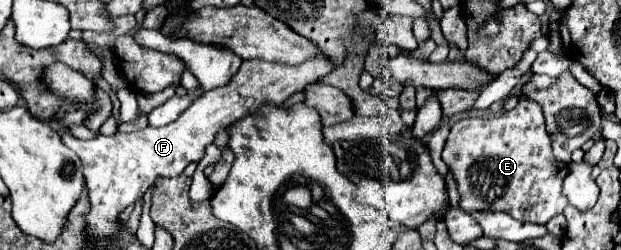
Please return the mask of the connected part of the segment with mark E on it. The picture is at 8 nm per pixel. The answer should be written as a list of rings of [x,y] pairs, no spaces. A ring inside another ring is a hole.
[[[521,99],[515,109],[495,117],[467,117],[457,121],[445,141],[443,161],[447,163],[449,171],[453,171],[457,189],[461,193],[461,209],[469,215],[479,211],[503,211],[519,221],[547,223],[555,215],[563,213],[563,209],[569,205],[567,197],[563,195],[563,181],[569,173],[569,165],[553,157],[551,139],[545,131],[545,119],[535,101]]]

